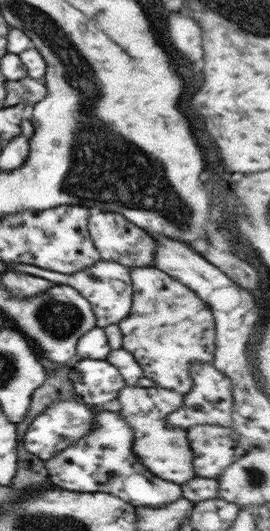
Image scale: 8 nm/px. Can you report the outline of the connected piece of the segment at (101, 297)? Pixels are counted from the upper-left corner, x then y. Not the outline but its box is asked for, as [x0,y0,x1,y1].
[38,261,133,328]

